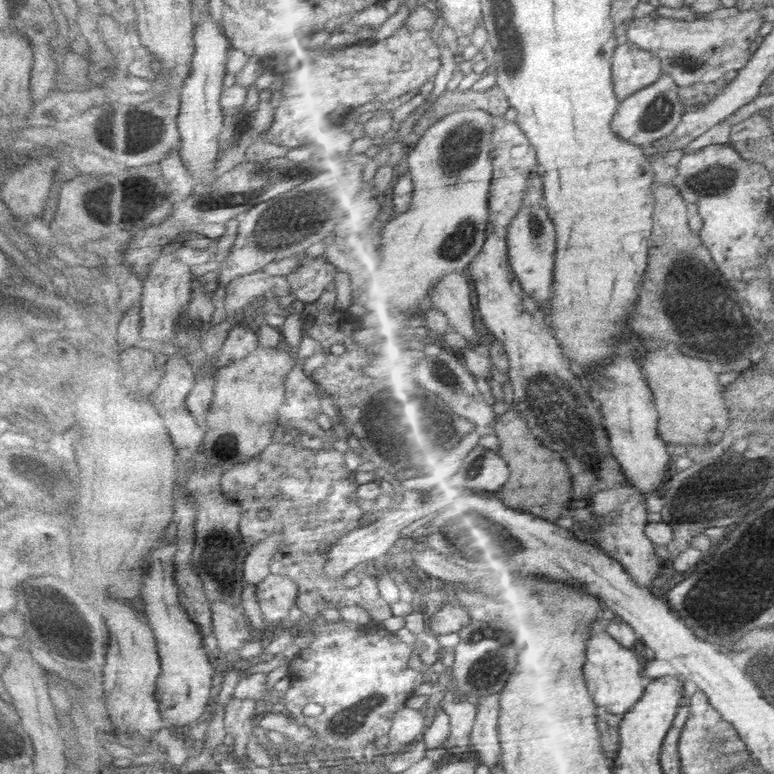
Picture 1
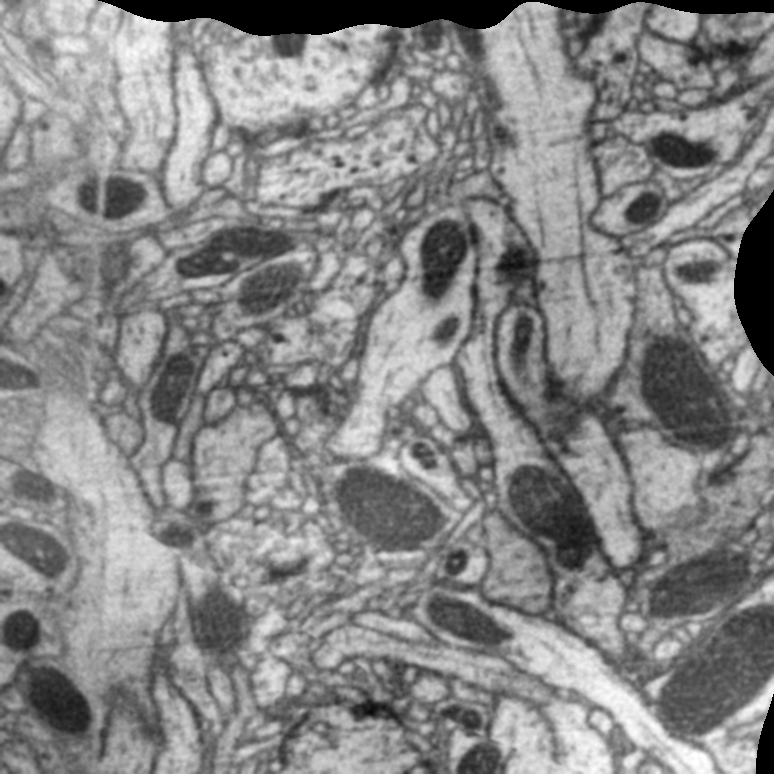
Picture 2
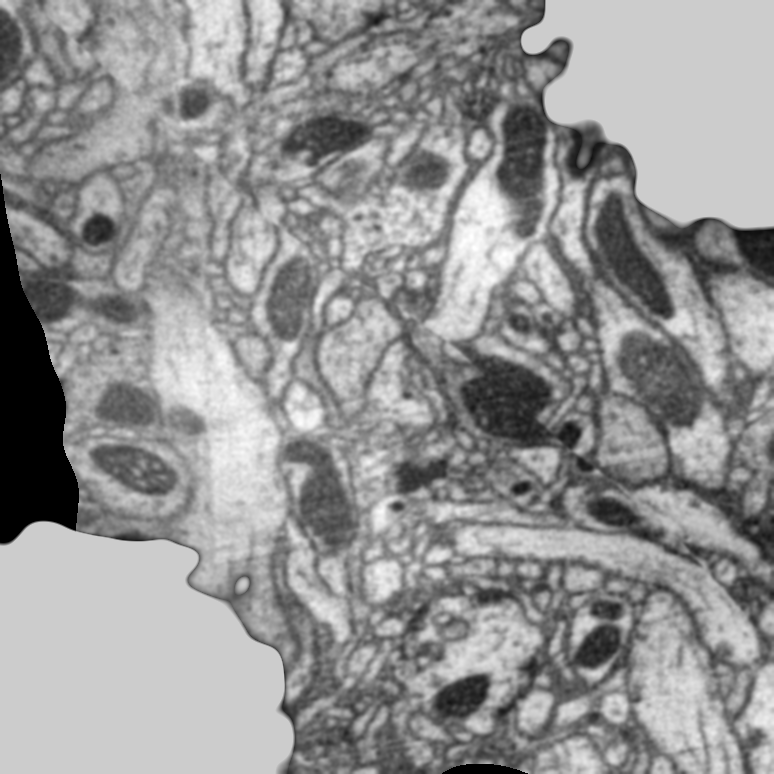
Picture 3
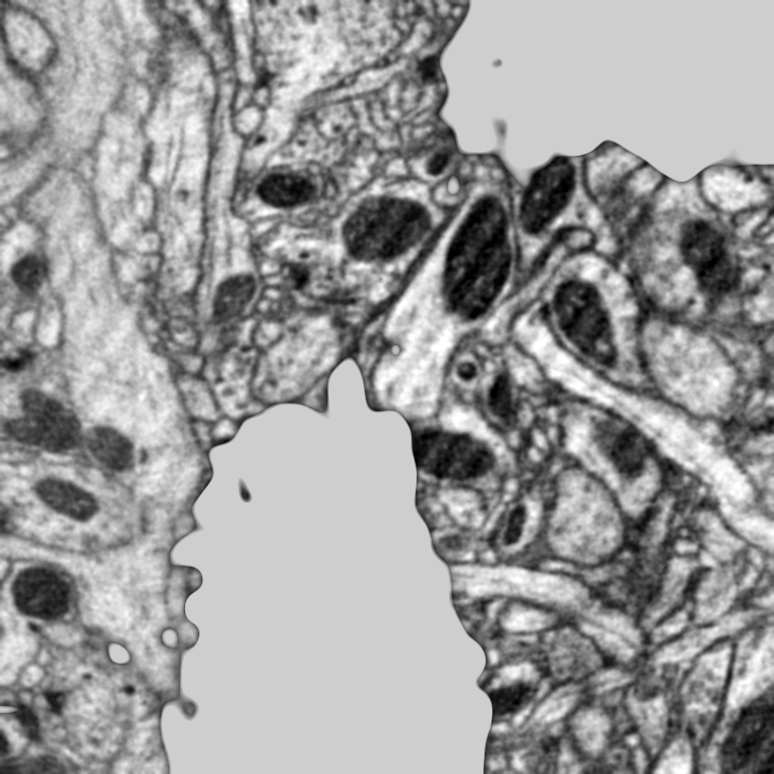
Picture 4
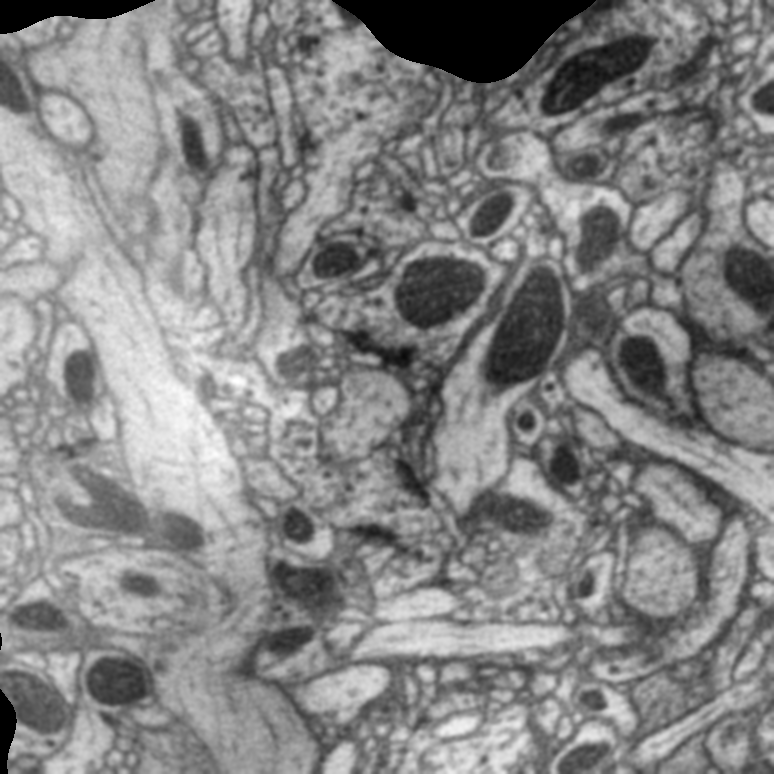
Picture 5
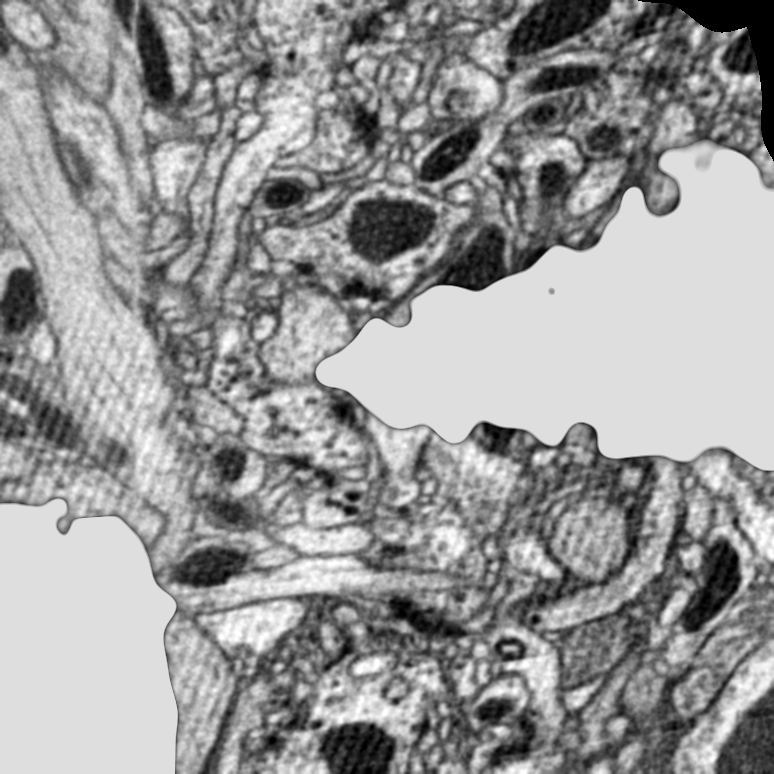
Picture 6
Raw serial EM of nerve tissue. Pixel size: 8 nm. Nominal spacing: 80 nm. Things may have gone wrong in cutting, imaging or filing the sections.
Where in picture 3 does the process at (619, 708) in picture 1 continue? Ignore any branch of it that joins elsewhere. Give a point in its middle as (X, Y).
(729, 627)

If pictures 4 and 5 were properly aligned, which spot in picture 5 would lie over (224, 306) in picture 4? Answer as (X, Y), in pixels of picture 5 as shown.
(282, 379)

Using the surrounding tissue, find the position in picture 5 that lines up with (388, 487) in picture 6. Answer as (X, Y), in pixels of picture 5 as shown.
(458, 548)

